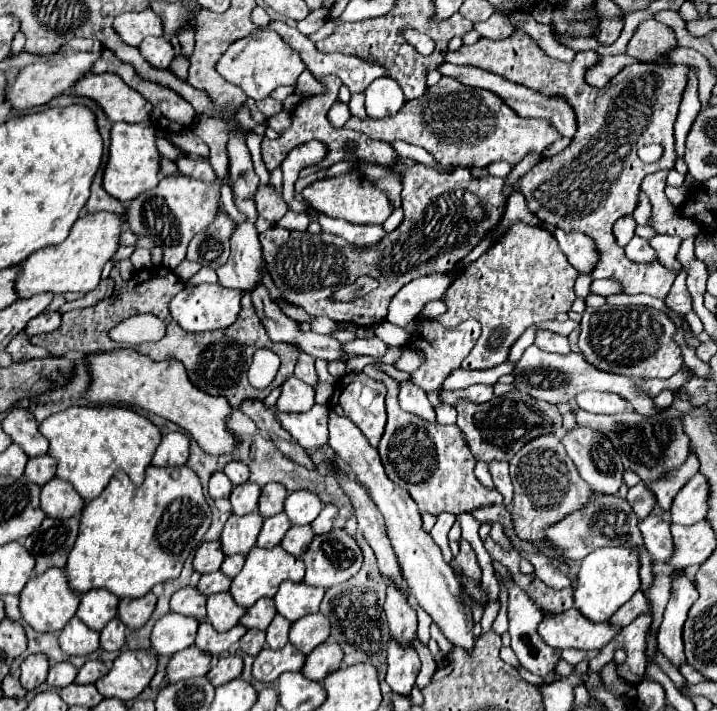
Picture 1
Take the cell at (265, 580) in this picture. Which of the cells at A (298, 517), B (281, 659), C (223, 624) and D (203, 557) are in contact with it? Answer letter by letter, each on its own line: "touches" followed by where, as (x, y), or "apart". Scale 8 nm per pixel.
A: apart
B: apart
C: touches (234, 600)
D: apart

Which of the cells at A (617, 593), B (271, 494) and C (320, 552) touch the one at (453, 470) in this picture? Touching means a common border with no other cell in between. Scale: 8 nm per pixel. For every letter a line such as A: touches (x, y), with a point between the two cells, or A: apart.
A: apart
B: apart
C: apart

